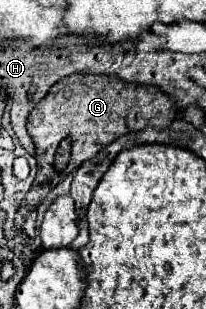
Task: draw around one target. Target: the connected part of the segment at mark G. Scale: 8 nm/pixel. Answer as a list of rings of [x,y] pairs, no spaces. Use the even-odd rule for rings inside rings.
[[[72,74],[56,82],[50,92],[30,112],[28,130],[36,144],[38,160],[38,186],[56,186],[64,172],[54,170],[54,154],[64,138],[72,138],[70,170],[76,170],[84,160],[96,156],[102,146],[112,144],[126,132],[144,130],[148,124],[156,128],[168,128],[178,116],[176,102],[164,94],[158,86],[130,84],[118,76],[104,74]]]

